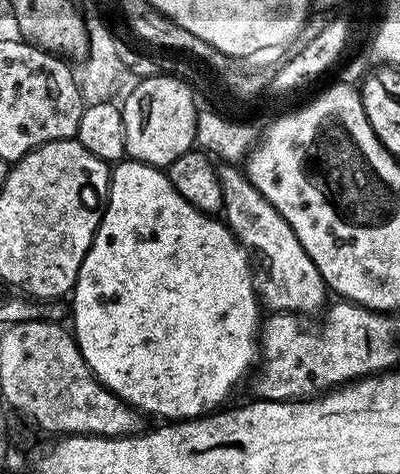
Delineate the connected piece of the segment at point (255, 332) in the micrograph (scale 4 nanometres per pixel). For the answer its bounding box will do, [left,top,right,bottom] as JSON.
[71,158,263,422]

